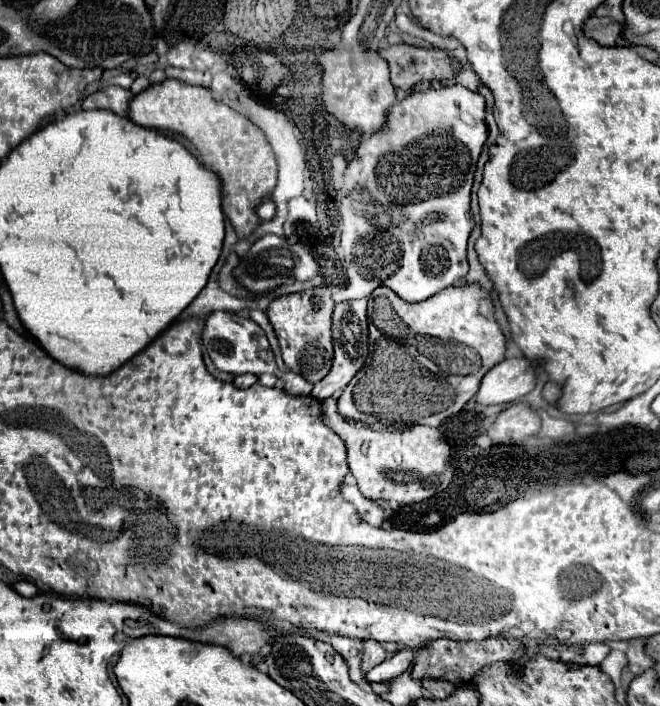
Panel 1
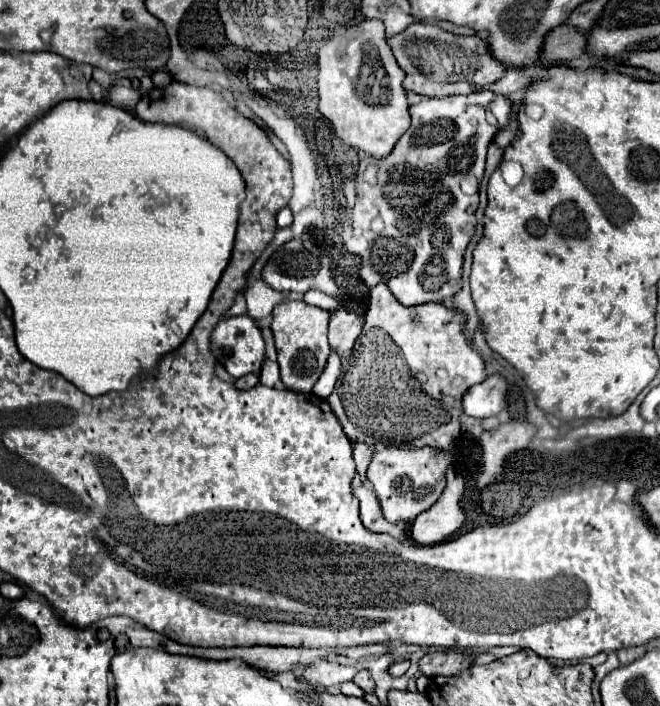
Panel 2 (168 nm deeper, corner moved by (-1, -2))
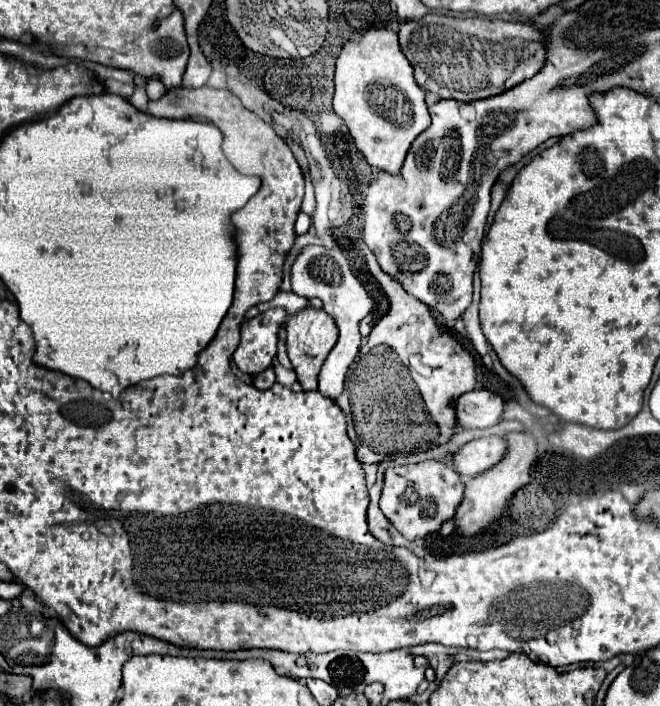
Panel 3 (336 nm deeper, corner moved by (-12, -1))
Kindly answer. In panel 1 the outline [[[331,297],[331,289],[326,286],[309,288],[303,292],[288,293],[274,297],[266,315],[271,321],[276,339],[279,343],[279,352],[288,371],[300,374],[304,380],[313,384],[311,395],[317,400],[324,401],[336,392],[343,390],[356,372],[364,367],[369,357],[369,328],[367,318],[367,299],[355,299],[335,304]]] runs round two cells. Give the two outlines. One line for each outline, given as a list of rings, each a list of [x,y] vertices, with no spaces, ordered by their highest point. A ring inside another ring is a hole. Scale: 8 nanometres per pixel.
[[[326,286],[309,288],[303,292],[274,297],[266,311],[288,371],[300,374],[313,385],[328,374],[333,363],[331,325],[335,302],[332,299],[331,289]]]
[[[361,298],[335,304],[331,325],[334,349],[333,363],[328,374],[313,385],[311,395],[314,398],[324,401],[332,397],[336,390],[343,390],[354,378],[356,372],[364,367],[371,351],[368,324],[367,299]]]

